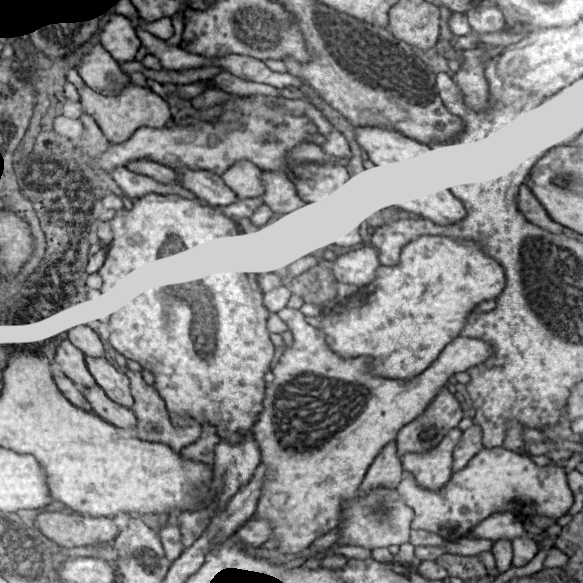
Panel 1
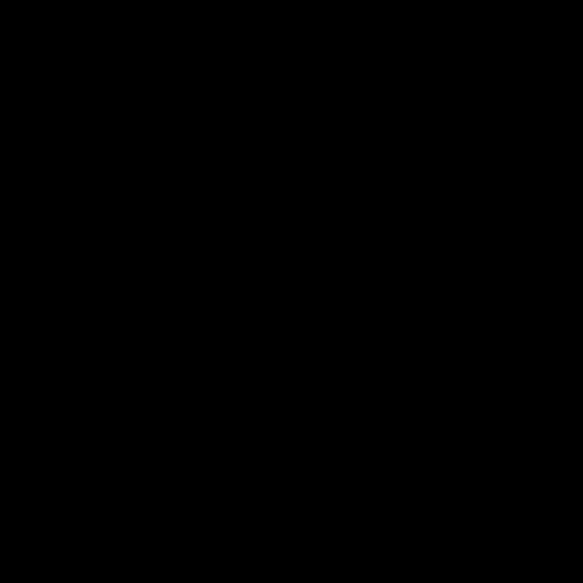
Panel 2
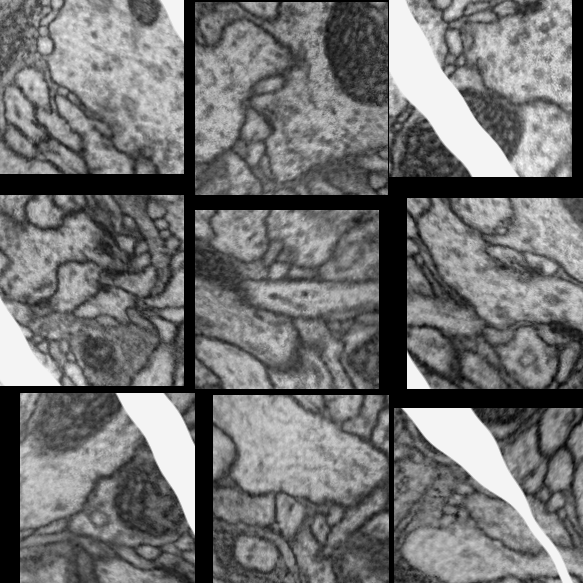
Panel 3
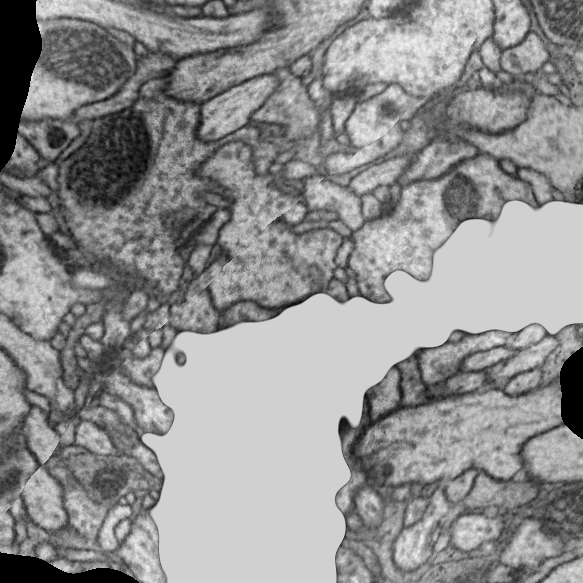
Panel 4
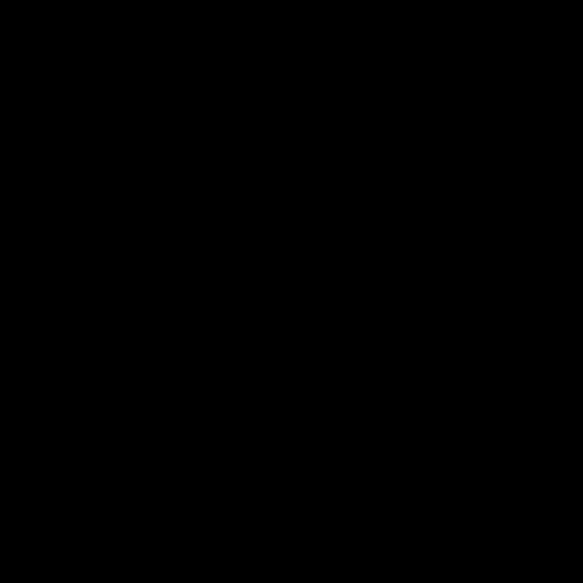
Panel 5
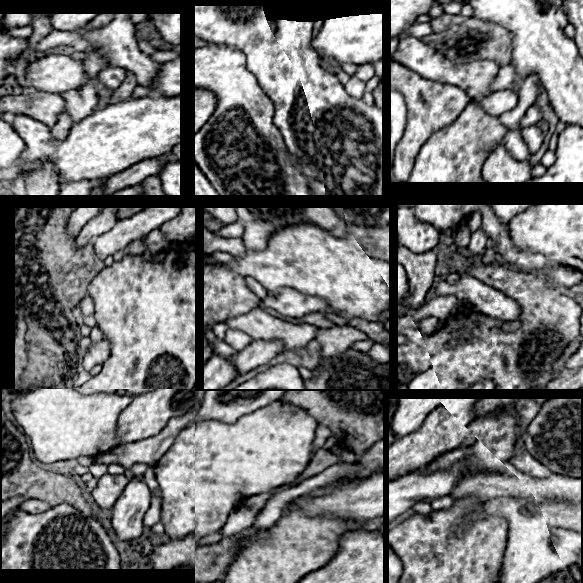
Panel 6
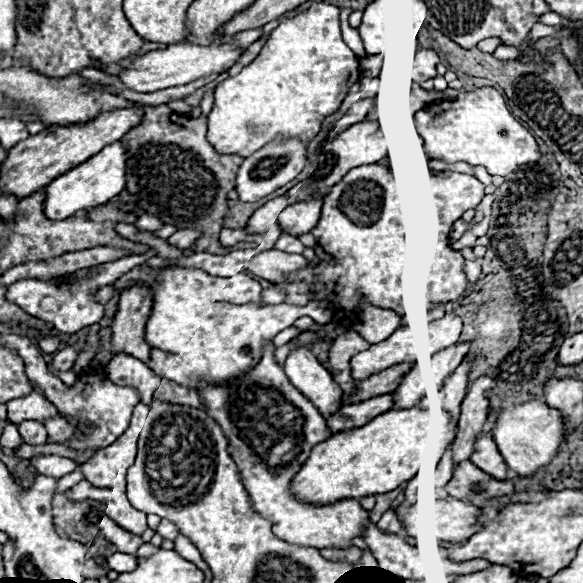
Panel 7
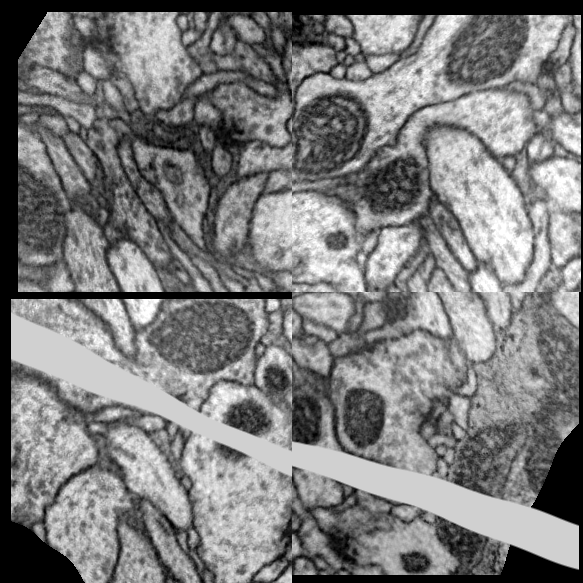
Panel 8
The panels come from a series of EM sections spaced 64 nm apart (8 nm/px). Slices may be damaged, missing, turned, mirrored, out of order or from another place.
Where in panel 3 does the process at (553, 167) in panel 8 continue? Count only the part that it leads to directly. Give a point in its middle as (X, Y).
(250, 552)

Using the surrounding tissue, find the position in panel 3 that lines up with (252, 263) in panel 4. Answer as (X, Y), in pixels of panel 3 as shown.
(542, 60)

